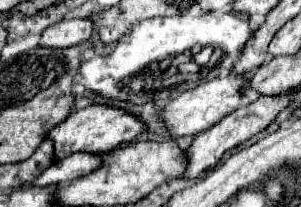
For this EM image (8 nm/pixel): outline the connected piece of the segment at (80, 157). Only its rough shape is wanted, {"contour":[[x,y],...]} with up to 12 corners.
{"contour":[[76,152],[54,162],[34,186],[70,182],[104,164],[104,154]]}

